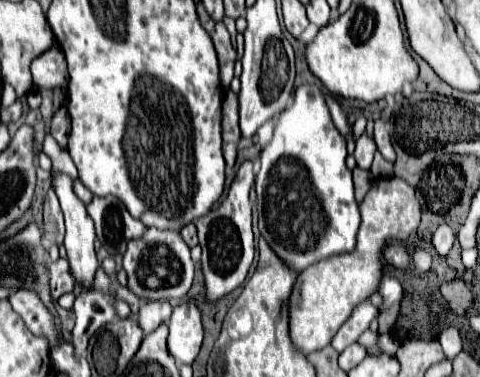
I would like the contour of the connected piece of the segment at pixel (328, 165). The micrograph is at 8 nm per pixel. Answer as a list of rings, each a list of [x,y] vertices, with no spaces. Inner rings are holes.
[[[298,86],[292,106],[280,114],[274,136],[260,154],[260,170],[256,172],[256,208],[260,214],[260,234],[288,266],[304,270],[318,260],[350,252],[354,248],[360,226],[360,212],[354,200],[352,172],[346,165],[350,170],[357,166],[353,155],[346,158],[346,140],[338,128],[334,128],[330,110],[326,108],[324,90],[320,86]]]

